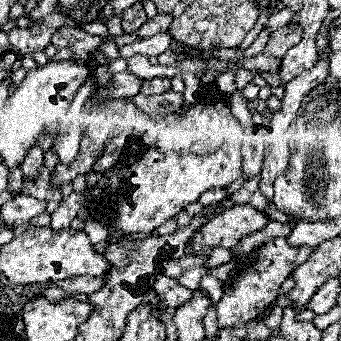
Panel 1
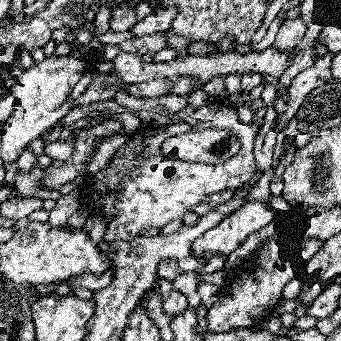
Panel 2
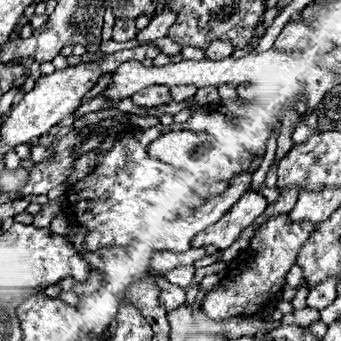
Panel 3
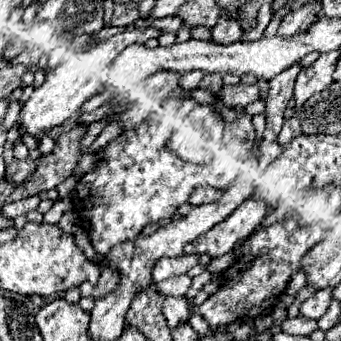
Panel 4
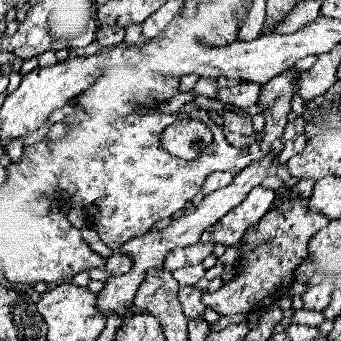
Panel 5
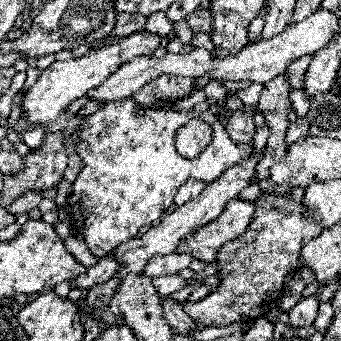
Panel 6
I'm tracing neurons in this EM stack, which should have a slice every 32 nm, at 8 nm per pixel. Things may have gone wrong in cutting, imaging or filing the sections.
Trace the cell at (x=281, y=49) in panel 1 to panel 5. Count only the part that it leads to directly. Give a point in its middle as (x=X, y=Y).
(x=306, y=13)

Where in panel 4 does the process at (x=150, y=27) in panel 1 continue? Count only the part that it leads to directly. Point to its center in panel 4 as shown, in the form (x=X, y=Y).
(x=173, y=0)

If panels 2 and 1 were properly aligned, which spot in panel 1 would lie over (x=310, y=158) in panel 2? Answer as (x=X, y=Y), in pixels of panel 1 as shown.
(x=302, y=164)

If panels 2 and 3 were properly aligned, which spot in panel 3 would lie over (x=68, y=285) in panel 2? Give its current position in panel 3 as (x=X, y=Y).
(x=52, y=289)

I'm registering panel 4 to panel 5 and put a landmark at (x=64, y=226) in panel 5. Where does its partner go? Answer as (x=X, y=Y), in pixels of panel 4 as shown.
(x=54, y=237)

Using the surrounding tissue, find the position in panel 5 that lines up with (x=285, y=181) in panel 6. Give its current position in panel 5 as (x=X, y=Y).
(x=301, y=172)

